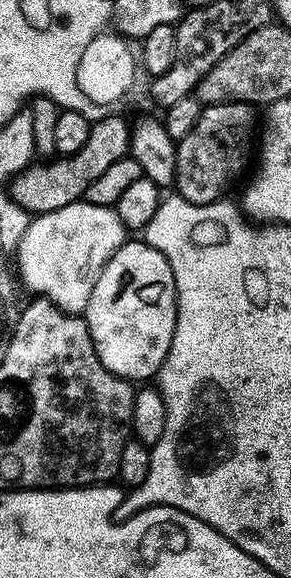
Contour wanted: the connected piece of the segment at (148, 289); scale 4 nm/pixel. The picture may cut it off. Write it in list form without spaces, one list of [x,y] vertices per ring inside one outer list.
[[[128,240],[117,255],[103,268],[97,287],[91,296],[91,302],[85,314],[89,331],[93,335],[93,343],[101,363],[115,377],[122,377],[132,383],[147,383],[158,378],[169,351],[173,347],[175,328],[177,327],[179,292],[173,279],[173,267],[151,245],[142,240]]]

